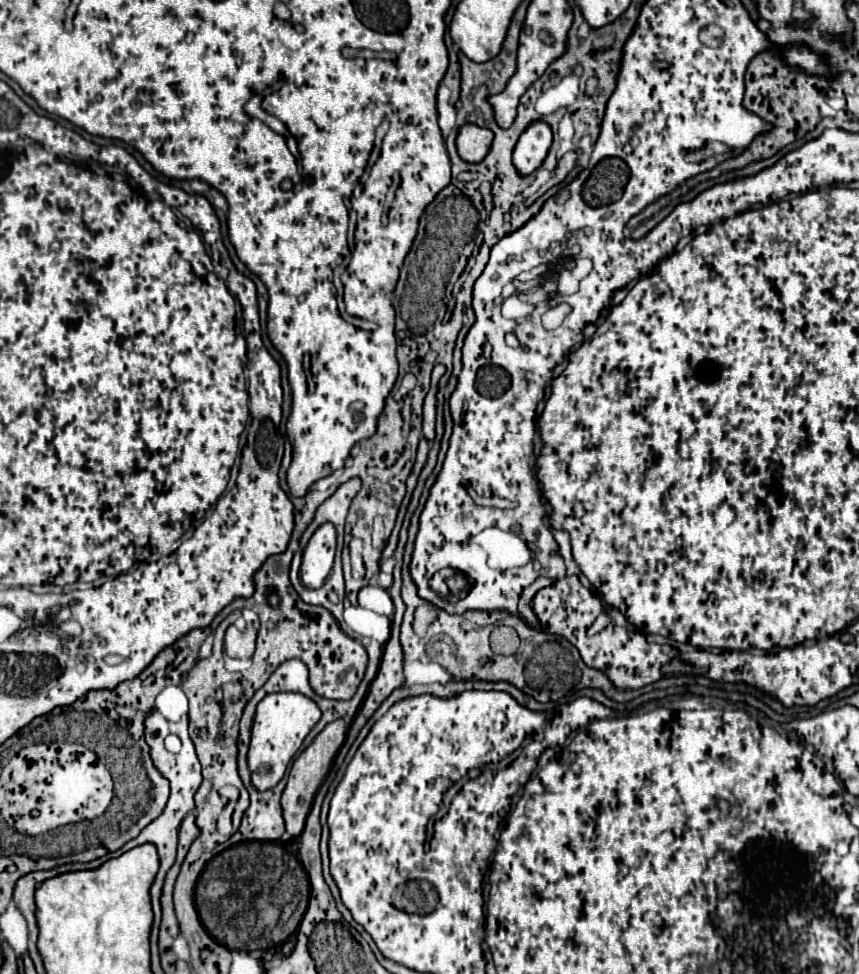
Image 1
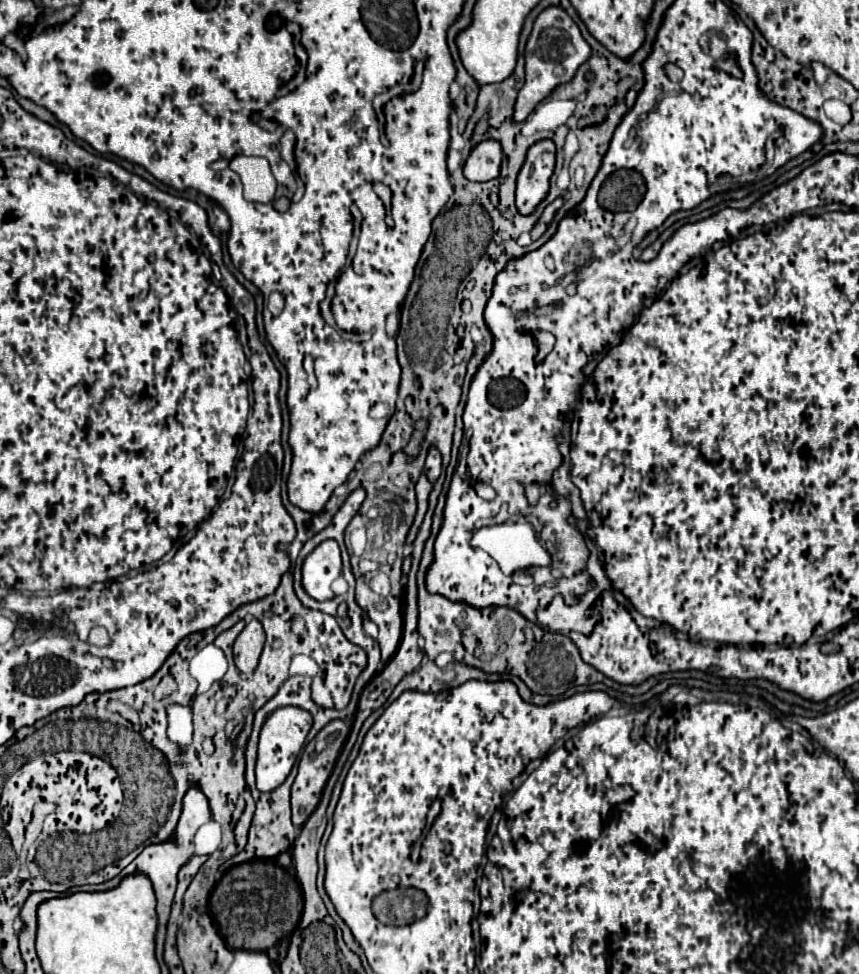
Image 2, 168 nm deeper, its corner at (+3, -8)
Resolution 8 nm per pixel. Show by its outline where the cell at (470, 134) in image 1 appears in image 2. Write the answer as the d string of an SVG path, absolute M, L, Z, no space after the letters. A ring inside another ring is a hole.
M485 140L471 150L463 166L463 174L471 182L489 182L499 176L501 160L503 160L501 144L497 140Z

